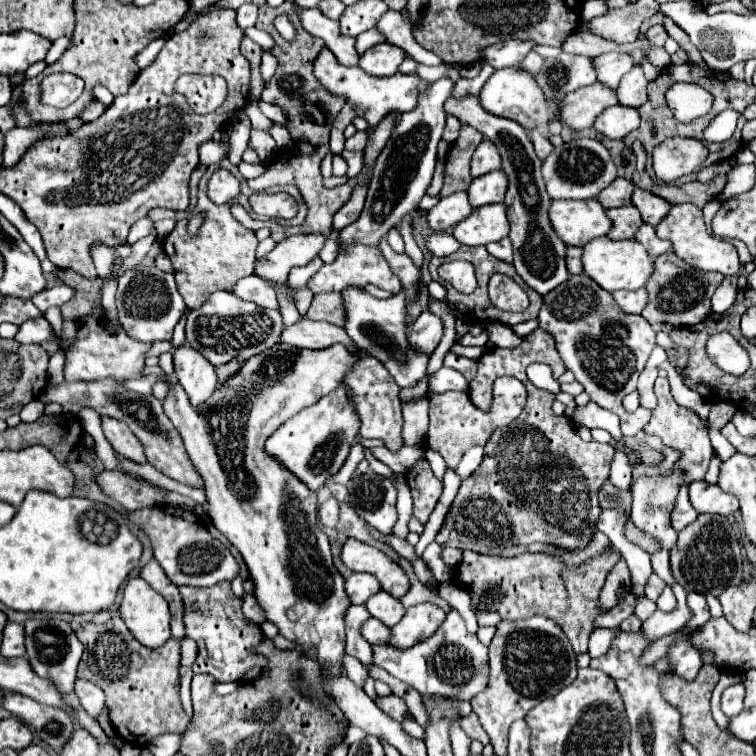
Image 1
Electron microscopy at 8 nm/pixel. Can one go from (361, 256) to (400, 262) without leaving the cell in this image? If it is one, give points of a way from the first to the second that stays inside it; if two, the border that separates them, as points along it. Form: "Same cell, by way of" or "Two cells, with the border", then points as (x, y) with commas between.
Two cells, with the border (378, 246), (392, 268), (393, 274), (400, 278), (403, 288)

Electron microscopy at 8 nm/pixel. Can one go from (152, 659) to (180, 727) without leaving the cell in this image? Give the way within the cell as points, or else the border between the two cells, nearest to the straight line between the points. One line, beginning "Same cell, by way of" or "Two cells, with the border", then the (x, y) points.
Same cell, by way of (161, 697)

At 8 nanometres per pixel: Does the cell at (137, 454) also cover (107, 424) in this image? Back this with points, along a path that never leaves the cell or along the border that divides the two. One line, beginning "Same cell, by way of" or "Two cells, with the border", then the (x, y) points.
Same cell, by way of (120, 439)

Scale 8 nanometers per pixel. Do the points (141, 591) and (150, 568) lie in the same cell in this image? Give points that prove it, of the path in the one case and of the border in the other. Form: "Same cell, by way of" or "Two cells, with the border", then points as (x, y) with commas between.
Two cells, with the border (140, 576), (144, 578), (144, 581), (148, 582), (152, 589), (160, 593), (166, 600), (166, 603), (168, 603), (171, 615), (171, 636)

